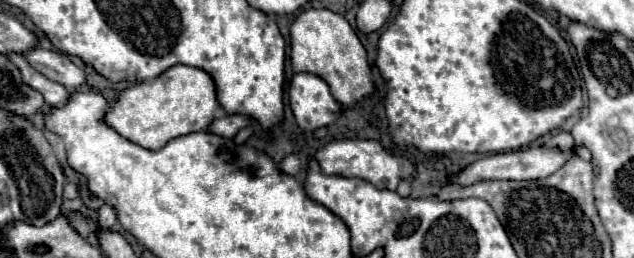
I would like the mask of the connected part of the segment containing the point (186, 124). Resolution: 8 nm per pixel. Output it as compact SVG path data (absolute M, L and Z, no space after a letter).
M173 65L159 77L121 91L119 99L109 107L103 121L121 137L141 145L143 149L157 151L163 149L171 139L195 131L205 131L219 109L221 107L215 97L215 83L203 69Z

